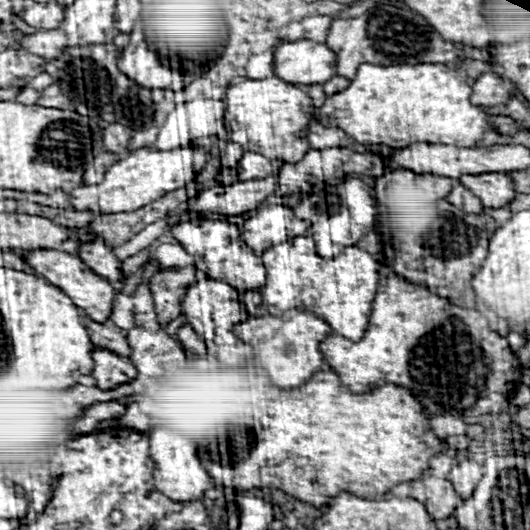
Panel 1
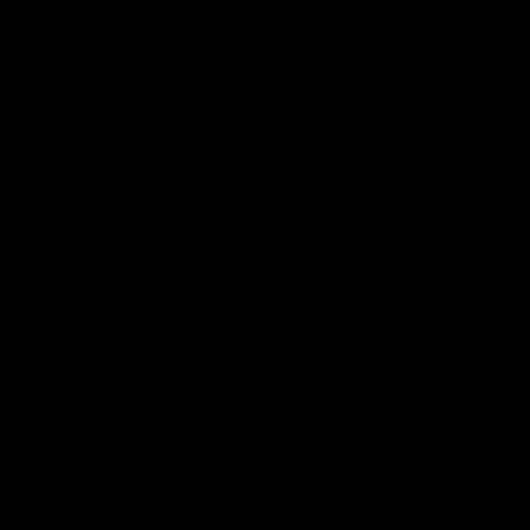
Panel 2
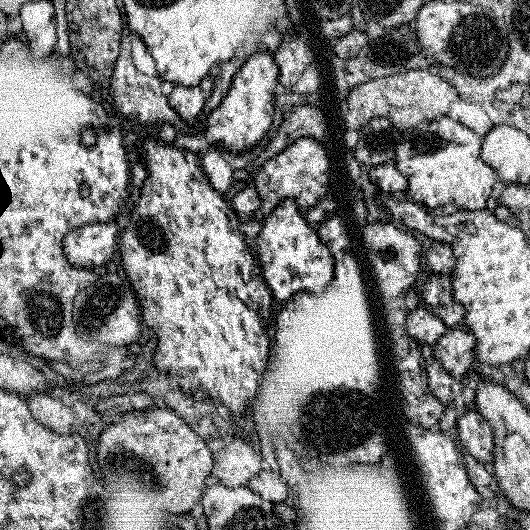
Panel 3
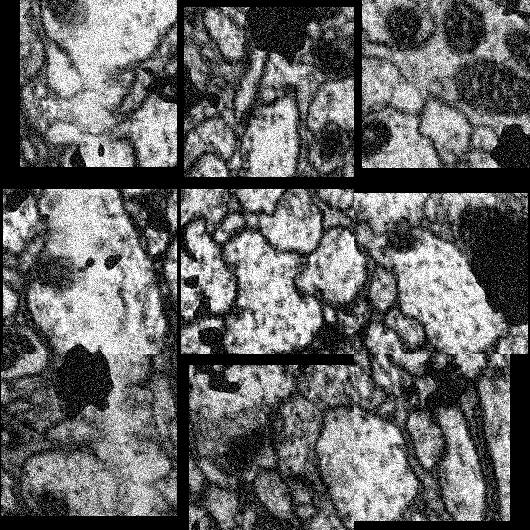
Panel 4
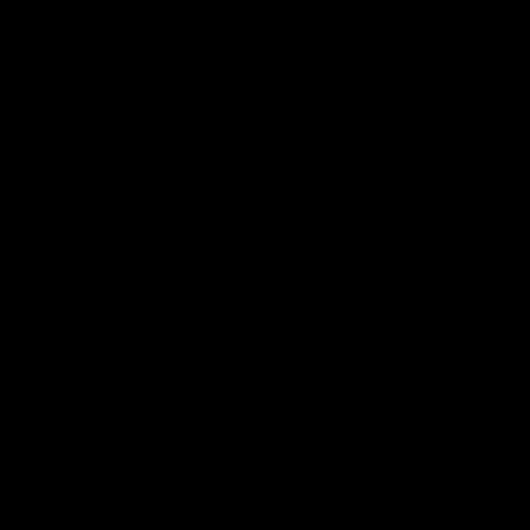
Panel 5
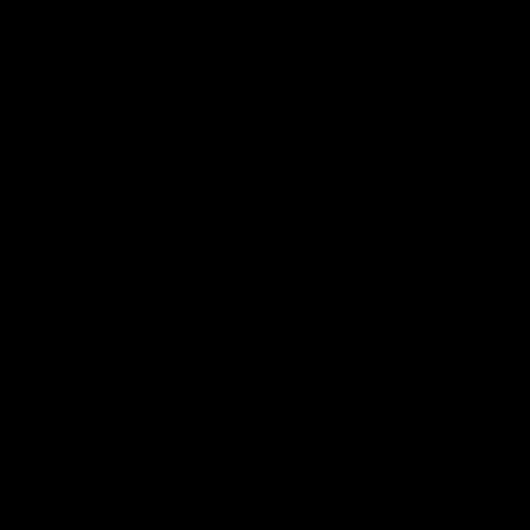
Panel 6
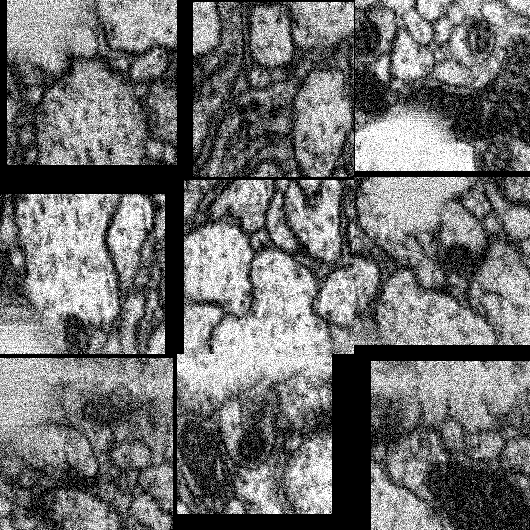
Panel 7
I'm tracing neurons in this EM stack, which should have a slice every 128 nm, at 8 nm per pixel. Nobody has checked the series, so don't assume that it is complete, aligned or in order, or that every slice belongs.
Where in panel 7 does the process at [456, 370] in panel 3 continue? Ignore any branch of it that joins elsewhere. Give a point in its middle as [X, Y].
[482, 446]

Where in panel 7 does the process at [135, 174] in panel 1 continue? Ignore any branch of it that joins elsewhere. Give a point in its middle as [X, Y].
[271, 46]

